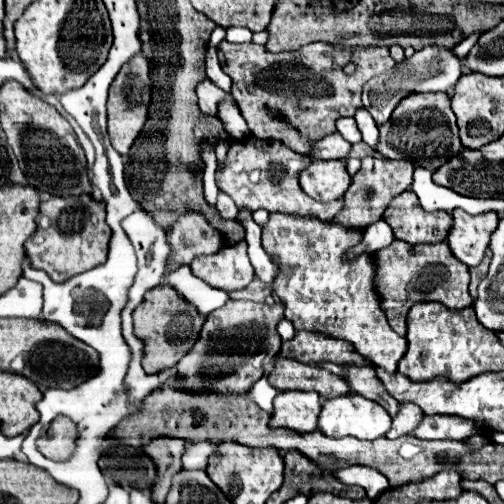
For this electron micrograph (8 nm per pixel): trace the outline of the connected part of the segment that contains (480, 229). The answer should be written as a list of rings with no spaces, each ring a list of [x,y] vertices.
[[[458,208],[452,216],[454,224],[446,240],[452,254],[468,266],[478,266],[488,250],[490,236],[498,226],[498,214],[484,212],[480,216],[472,216]]]

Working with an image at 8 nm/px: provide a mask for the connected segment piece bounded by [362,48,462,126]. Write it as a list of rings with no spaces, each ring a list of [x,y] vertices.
[[[424,48],[420,52],[414,52],[412,58],[406,58],[396,68],[368,80],[362,90],[362,102],[376,120],[376,124],[382,126],[384,122],[388,122],[396,104],[410,92],[448,92],[450,88],[454,88],[460,76],[462,64],[448,48]]]

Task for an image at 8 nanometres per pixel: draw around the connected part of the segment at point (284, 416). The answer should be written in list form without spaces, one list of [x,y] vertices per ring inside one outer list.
[[[280,392],[274,400],[270,426],[292,428],[296,432],[314,432],[320,408],[322,404],[316,392]]]

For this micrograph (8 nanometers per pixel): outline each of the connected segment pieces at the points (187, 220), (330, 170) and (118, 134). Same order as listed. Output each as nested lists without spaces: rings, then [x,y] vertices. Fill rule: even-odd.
[[[184,212],[176,224],[170,228],[170,242],[174,246],[174,260],[178,264],[186,264],[202,254],[216,254],[226,248],[226,240],[222,232],[210,226],[204,214],[200,212]]]
[[[314,160],[302,174],[302,190],[318,202],[340,200],[350,188],[350,174],[344,160]]]
[[[142,54],[132,56],[128,64],[118,72],[118,76],[112,82],[110,96],[108,96],[108,134],[110,142],[116,152],[128,154],[134,138],[142,130],[148,114],[150,104],[150,76],[148,76],[148,60]]]

